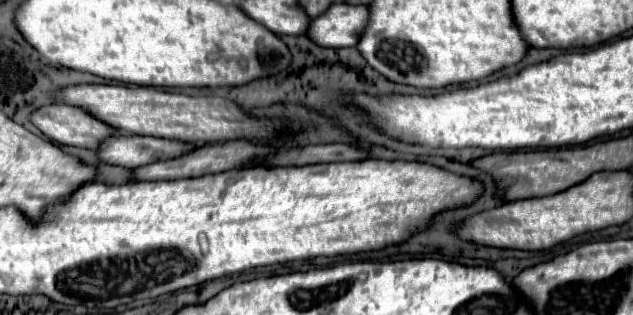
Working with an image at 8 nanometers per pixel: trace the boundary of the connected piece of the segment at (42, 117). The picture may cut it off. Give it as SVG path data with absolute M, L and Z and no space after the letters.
M43 105L29 115L29 121L53 143L93 149L111 129L77 107Z

